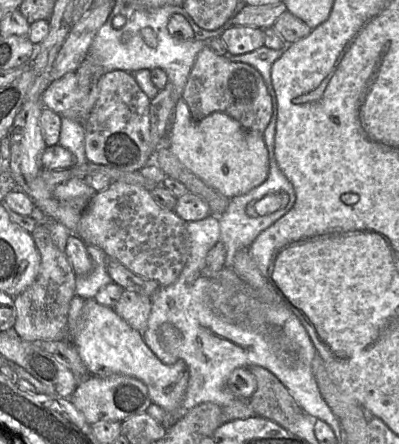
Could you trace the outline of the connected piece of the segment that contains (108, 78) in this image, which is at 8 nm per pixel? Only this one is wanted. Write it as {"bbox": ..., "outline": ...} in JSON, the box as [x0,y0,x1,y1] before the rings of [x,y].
{"bbox":[85,71,152,171],"outline":[[[110,71],[98,83],[96,105],[86,125],[85,156],[92,164],[122,171],[140,171],[152,156],[151,99],[131,73]]]}

